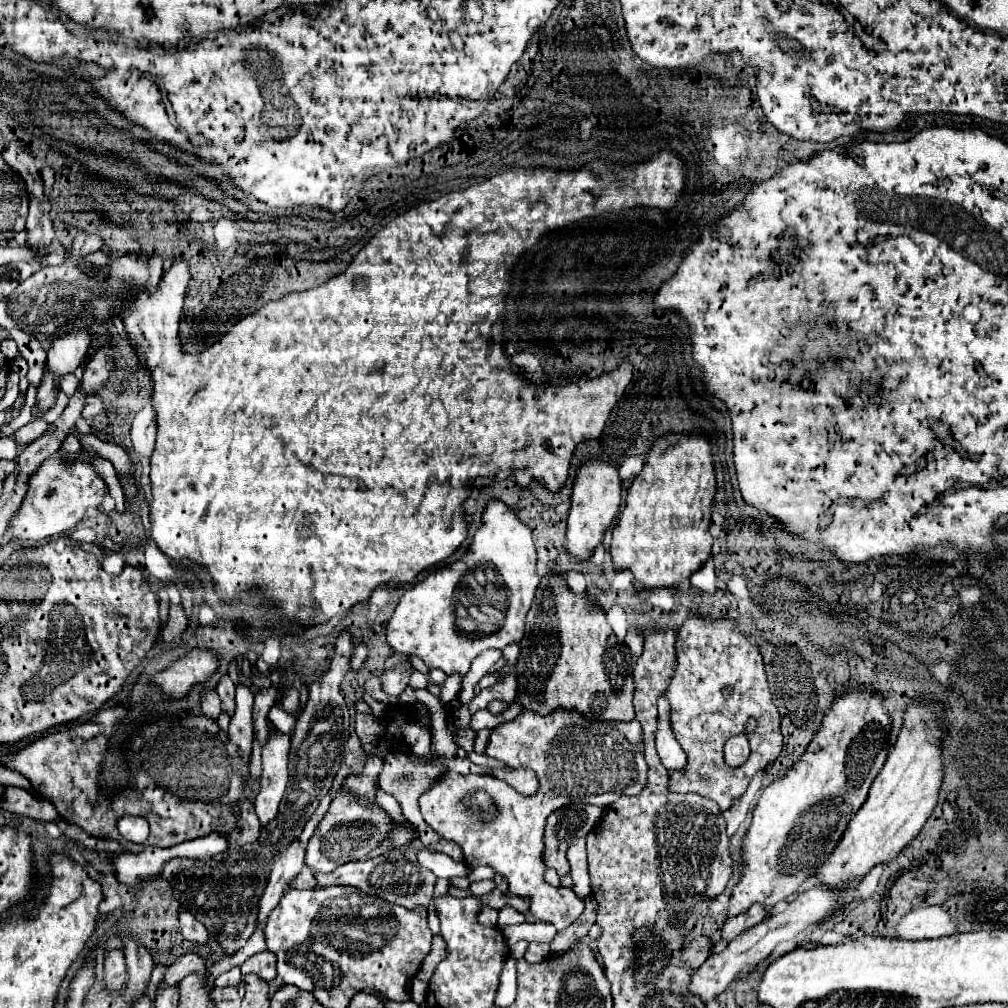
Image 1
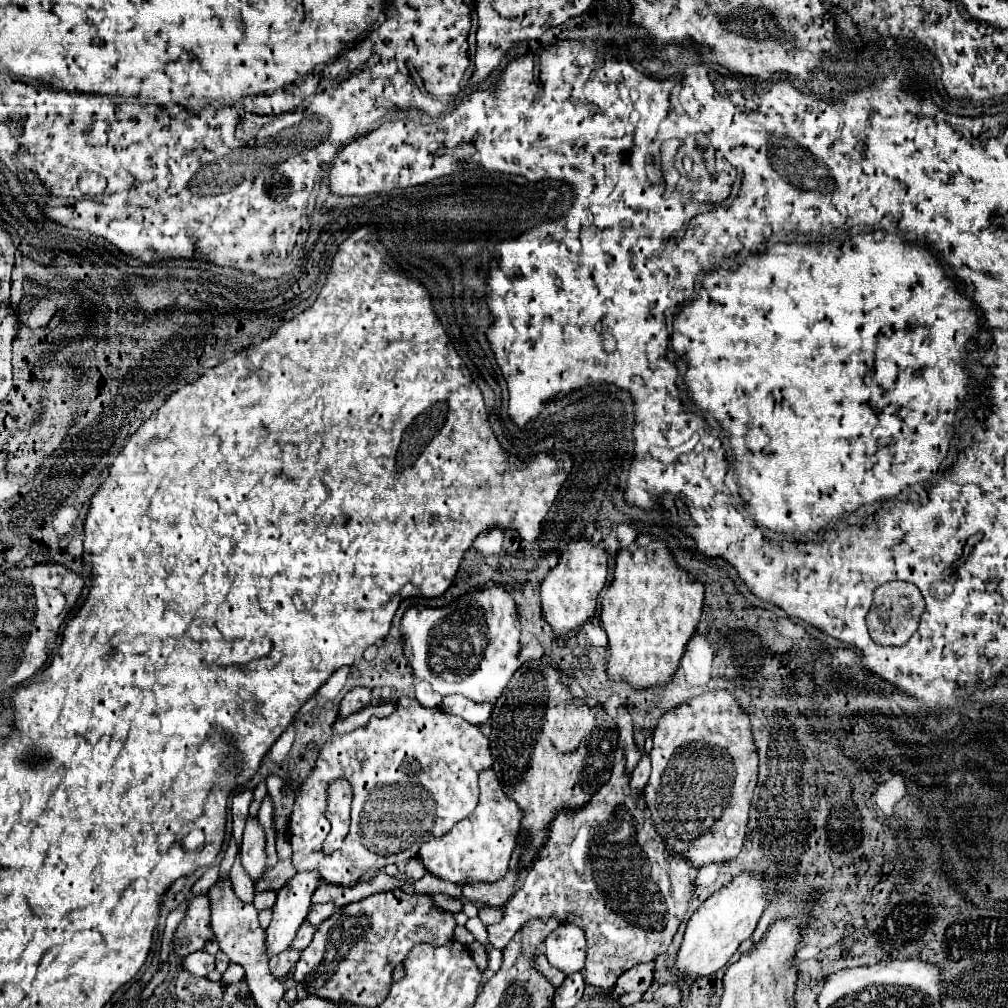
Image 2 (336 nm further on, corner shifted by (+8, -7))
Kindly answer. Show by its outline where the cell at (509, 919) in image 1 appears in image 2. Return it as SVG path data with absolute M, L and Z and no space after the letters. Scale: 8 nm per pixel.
M620 759L612 769L610 781L590 799L590 803L576 811L558 813L546 847L528 869L522 887L506 903L502 921L486 927L488 939L494 949L502 951L530 919L556 919L558 923L574 923L584 929L588 939L588 959L584 967L586 981L590 985L614 987L616 979L624 971L636 963L650 963L668 949L690 905L696 873L698 871L688 867L686 861L668 857L666 847L652 825L650 809L646 807L642 793L628 787L624 761Z

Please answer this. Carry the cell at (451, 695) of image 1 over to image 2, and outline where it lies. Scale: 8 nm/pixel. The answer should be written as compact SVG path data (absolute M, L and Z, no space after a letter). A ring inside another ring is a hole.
M418 701L398 703L396 711L384 719L370 719L366 727L350 733L334 733L318 753L316 765L310 775L298 785L294 813L290 817L288 841L294 849L292 863L296 871L318 871L322 883L330 885L354 885L364 873L384 869L388 863L402 865L416 857L418 849L434 839L446 835L458 821L470 815L478 805L478 773L490 769L492 755L488 739L478 727L470 725L462 717L442 713L440 709L426 709ZM344 777L352 783L352 825L342 847L332 855L324 855L322 843L330 831L330 823L324 817L328 781Z

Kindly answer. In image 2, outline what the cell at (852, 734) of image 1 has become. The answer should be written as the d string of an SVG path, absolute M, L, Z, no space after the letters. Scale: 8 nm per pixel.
M740 873L738 877L734 877L732 883L728 883L724 889L708 897L688 921L686 937L674 963L676 971L686 977L690 975L708 977L720 971L726 963L730 963L740 943L754 933L756 923L768 905L768 901L764 899L764 891L766 891L764 875L756 873L754 877L754 873Z

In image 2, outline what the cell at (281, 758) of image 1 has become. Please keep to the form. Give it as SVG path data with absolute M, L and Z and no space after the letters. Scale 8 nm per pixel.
M256 817L248 819L244 829L244 841L240 847L240 859L242 859L244 871L252 881L258 881L266 871L264 845L266 845L266 833L258 825L258 819Z

